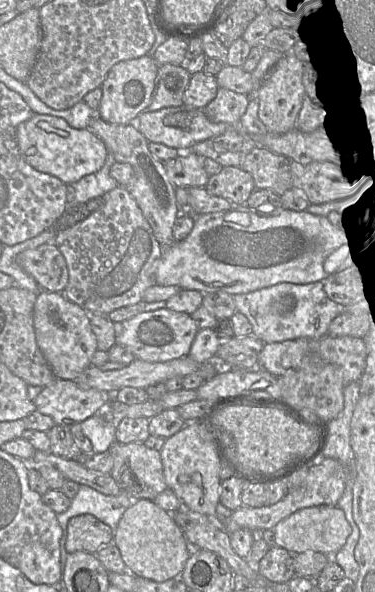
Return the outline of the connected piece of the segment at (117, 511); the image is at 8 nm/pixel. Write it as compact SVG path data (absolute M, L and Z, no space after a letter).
M80 485L69 508L57 514L58 522L62 528L61 538L61 573L66 562L65 551L66 529L70 518L80 514L92 514L115 531L125 510L133 503L127 494L105 495L87 485Z

